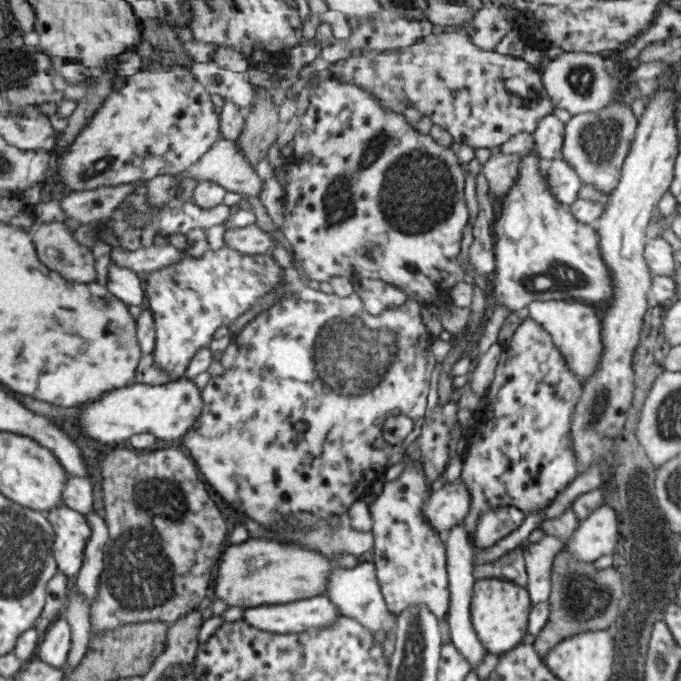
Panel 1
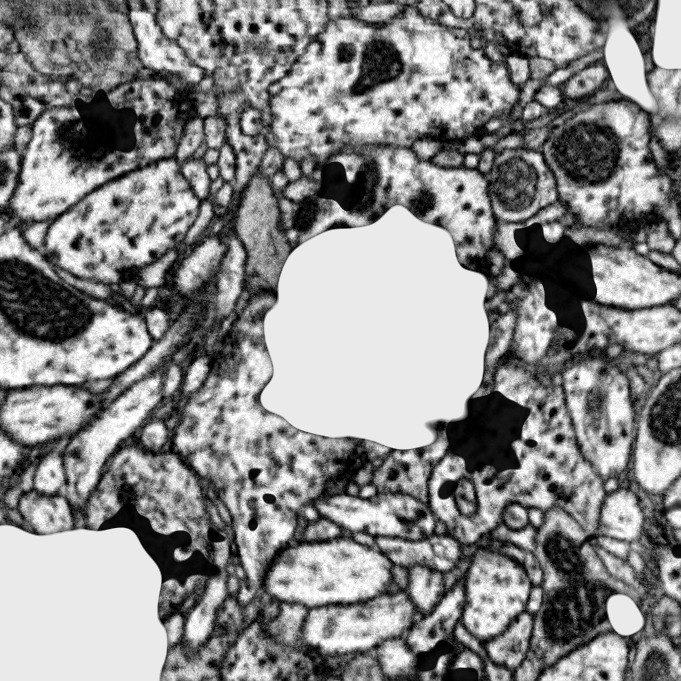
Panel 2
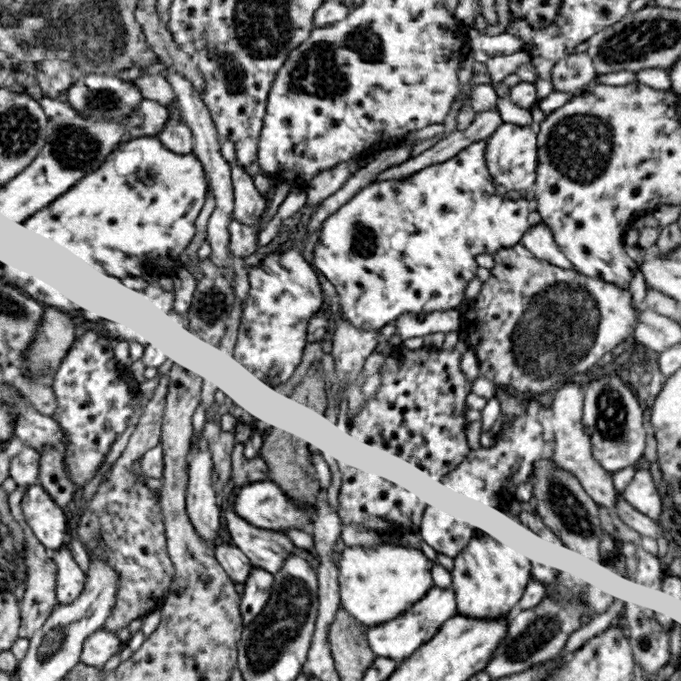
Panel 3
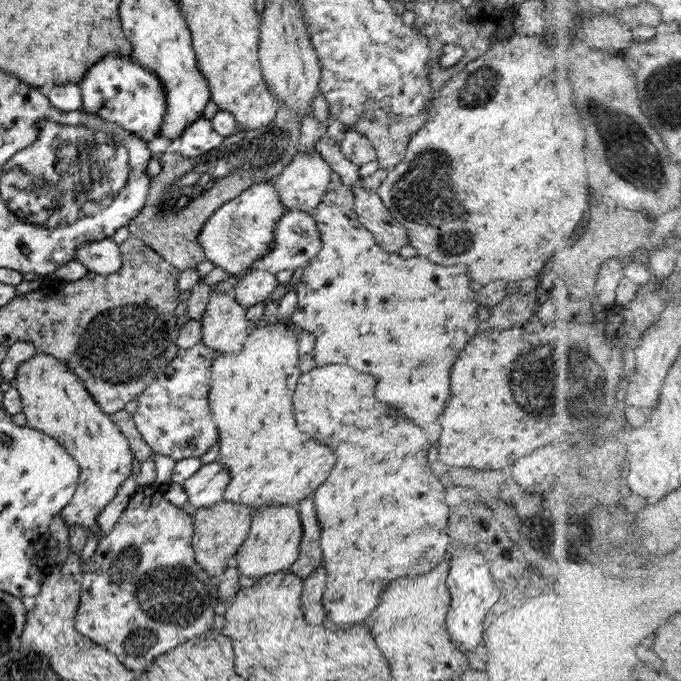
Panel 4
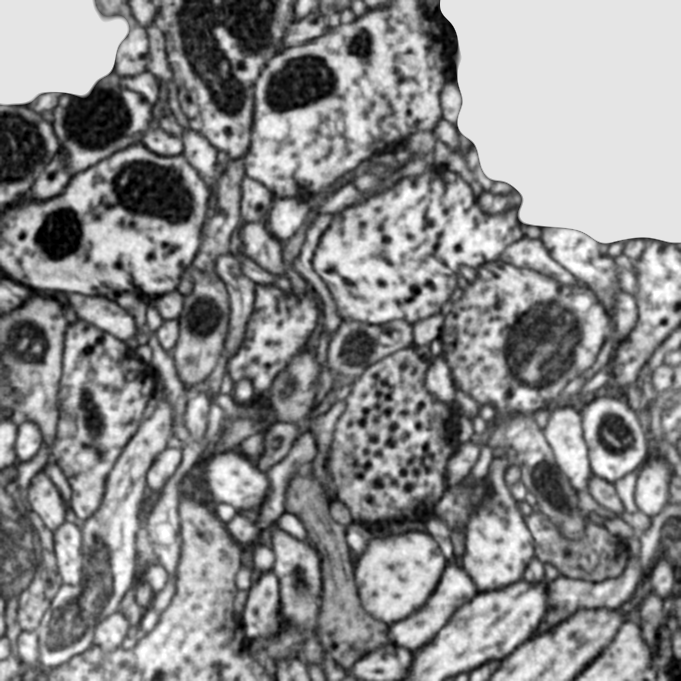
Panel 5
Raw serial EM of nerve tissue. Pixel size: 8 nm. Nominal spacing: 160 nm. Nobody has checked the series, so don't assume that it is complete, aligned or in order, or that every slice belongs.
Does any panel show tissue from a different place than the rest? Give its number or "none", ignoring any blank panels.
4

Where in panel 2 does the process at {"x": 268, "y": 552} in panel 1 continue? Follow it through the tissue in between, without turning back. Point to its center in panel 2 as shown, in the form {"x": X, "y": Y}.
{"x": 337, "y": 571}

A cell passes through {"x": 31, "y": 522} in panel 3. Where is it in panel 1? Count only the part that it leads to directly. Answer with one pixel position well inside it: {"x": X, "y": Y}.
{"x": 70, "y": 533}

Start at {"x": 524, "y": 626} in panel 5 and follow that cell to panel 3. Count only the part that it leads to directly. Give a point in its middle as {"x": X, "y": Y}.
{"x": 462, "y": 647}

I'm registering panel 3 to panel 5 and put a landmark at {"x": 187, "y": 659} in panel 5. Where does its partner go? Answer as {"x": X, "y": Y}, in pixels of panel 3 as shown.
{"x": 183, "y": 667}

